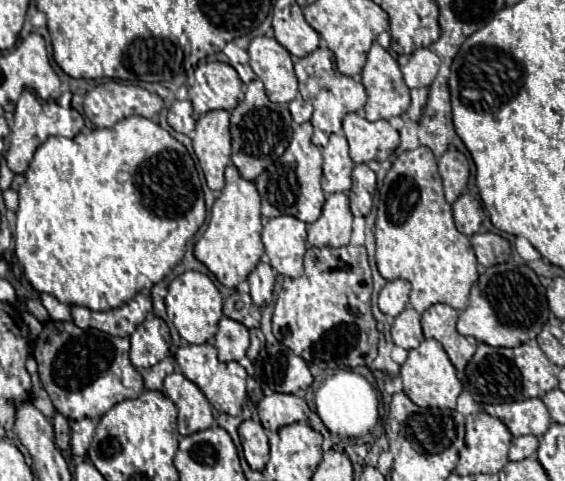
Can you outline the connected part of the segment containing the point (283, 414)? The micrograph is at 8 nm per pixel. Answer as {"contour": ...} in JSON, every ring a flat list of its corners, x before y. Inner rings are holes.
{"contour":[[271,394,265,396,259,404,257,404,257,414,261,424,271,430,277,432,279,428,287,426,287,424,295,424,295,422,305,422,305,408,307,408,307,416,309,416,309,406,303,398,293,396,293,394]]}

